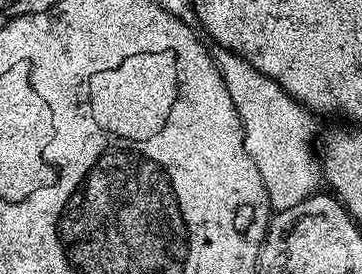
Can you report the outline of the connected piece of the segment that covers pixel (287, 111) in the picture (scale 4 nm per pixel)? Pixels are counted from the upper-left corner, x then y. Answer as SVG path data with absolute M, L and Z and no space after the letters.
M219 49L214 58L225 79L225 87L229 87L233 107L237 107L237 115L243 124L243 142L247 153L253 163L257 163L257 171L261 171L261 179L271 197L272 206L281 210L293 203L301 203L320 188L321 165L318 160L291 161L291 137L295 137L299 145L310 139L312 114L277 82L254 69L235 53Z

